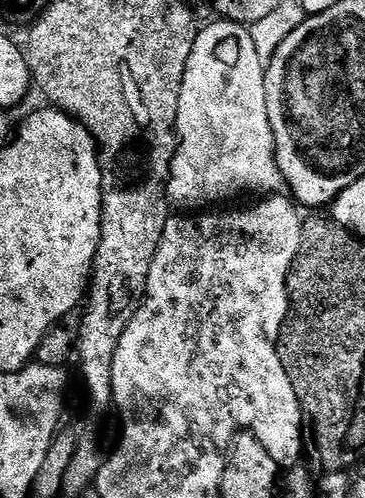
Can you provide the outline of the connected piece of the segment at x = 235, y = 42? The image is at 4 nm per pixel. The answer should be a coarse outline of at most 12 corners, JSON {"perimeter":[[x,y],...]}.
{"perimeter":[[246,26],[198,32],[168,198],[205,211],[283,185]]}

